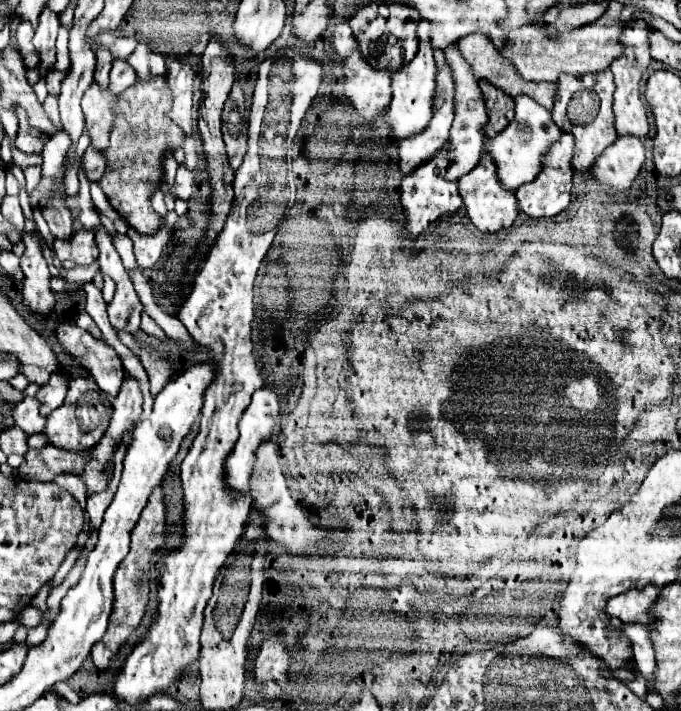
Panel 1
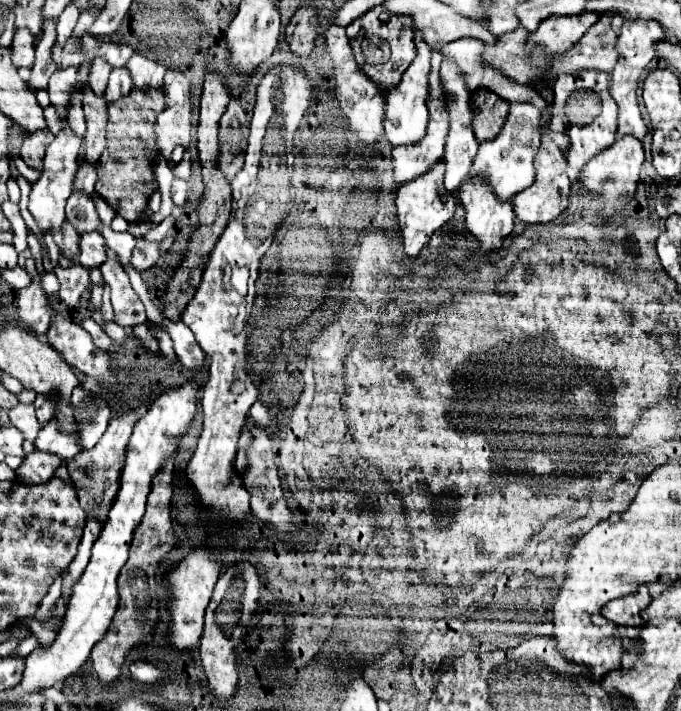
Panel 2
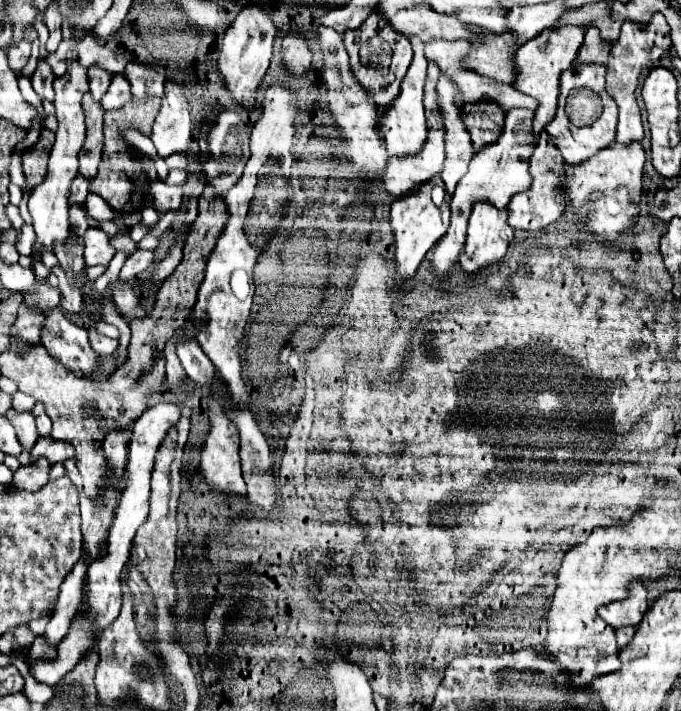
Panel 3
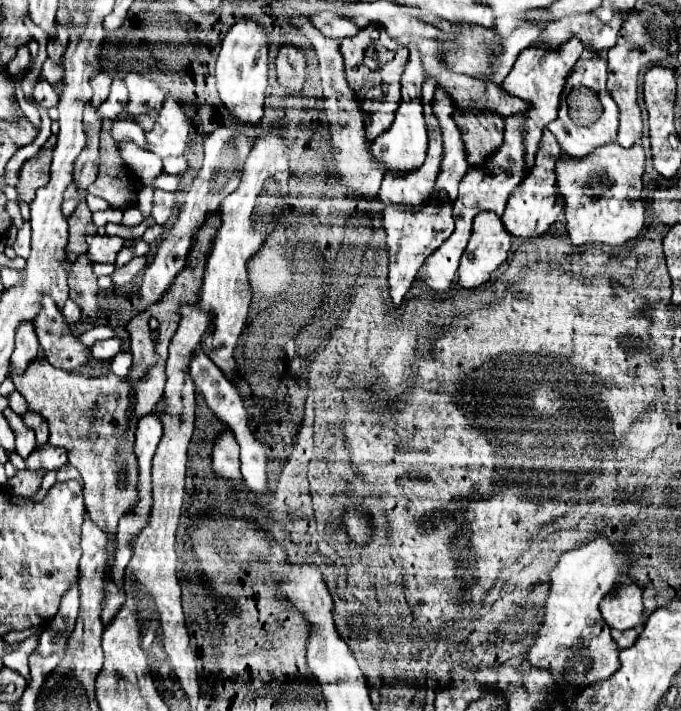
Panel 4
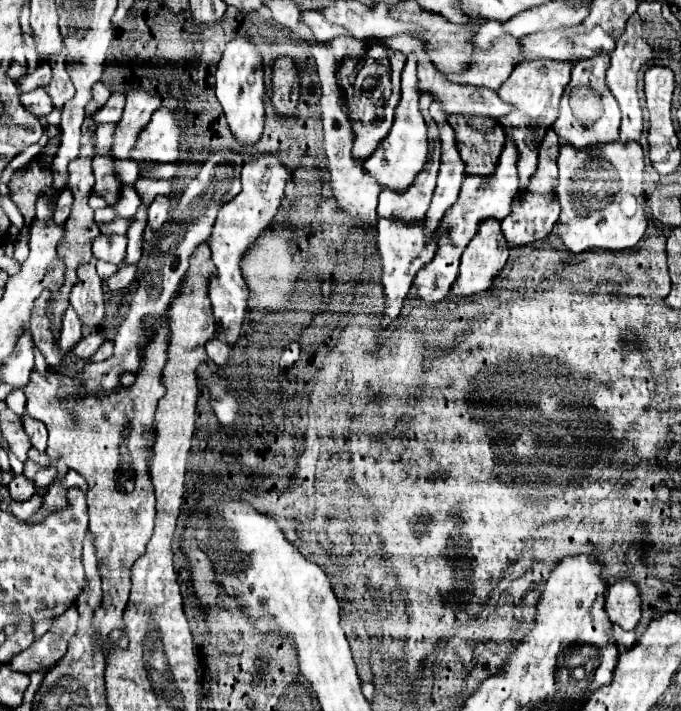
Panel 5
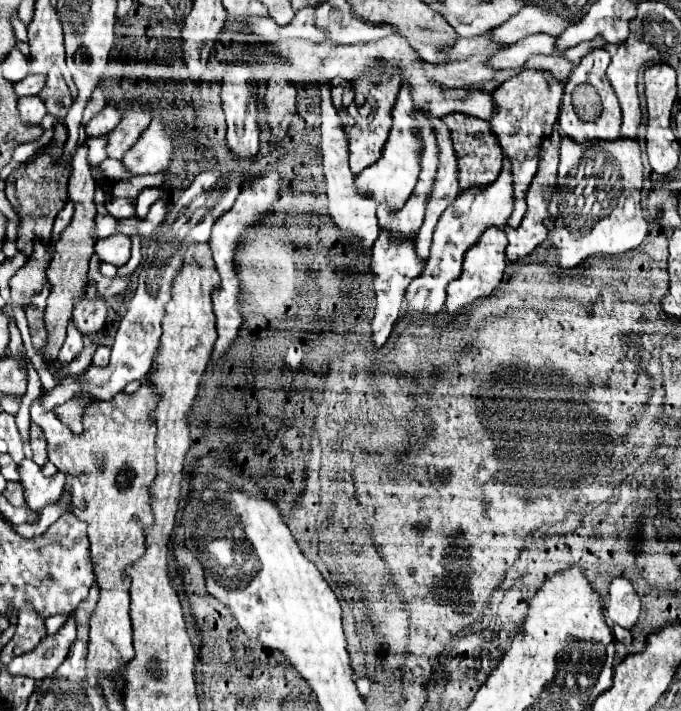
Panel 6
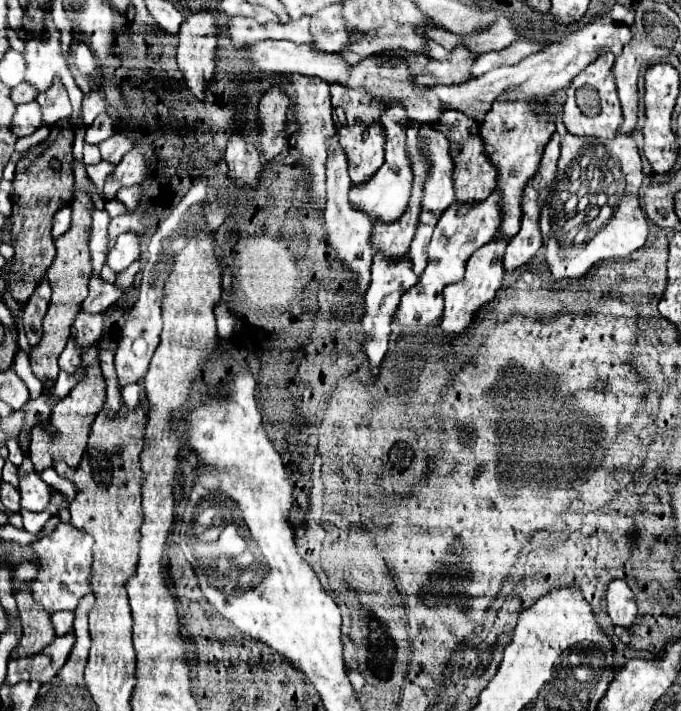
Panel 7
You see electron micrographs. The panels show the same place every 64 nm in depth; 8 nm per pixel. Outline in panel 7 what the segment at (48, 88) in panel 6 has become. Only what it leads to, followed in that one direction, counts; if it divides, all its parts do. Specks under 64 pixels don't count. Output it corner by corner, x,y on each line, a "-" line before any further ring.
52,86
48,88
48,92
38,94
36,100
42,106
42,124
46,126
54,126
58,120
70,118
72,114
72,106
64,86

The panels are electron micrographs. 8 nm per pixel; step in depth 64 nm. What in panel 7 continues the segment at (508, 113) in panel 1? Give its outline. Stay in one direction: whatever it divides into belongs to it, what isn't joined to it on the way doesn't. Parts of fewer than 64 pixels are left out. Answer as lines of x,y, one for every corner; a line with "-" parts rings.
458,112
440,116
436,122
448,140
450,140
450,154
454,160
454,188
456,188
456,202
480,202
496,188
496,168
488,156
484,156
484,140
480,140
480,124
468,116
458,116

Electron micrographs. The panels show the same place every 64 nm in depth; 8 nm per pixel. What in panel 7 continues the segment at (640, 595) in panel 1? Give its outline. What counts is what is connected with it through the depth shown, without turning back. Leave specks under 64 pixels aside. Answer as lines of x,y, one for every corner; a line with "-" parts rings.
612,580
608,584
608,614
616,626
628,628
638,616
638,602
624,580

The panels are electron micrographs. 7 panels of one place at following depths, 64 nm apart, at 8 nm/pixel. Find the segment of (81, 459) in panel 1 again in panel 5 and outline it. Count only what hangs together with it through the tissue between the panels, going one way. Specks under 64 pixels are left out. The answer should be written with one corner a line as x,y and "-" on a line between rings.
24,474
14,476
8,484
8,490
14,500
28,500
36,492
36,488
32,488
32,480
28,480

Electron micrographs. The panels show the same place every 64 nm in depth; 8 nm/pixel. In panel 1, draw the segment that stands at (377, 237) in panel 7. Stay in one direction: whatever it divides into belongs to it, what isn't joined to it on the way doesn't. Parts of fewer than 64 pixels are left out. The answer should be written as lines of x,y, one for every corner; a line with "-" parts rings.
436,50
434,52
436,64
438,64
438,72
440,76
436,78
436,94
434,94
434,116
428,124
428,128
424,128
424,132
418,136
408,136
404,140
400,140
400,148
398,148
398,164
402,168
402,172
410,172
416,166
420,166
422,162
430,160
446,142
448,142
448,132
450,132
450,124
452,124
452,96
454,96
454,86
452,86
452,68
450,64
446,64
446,56
444,50

